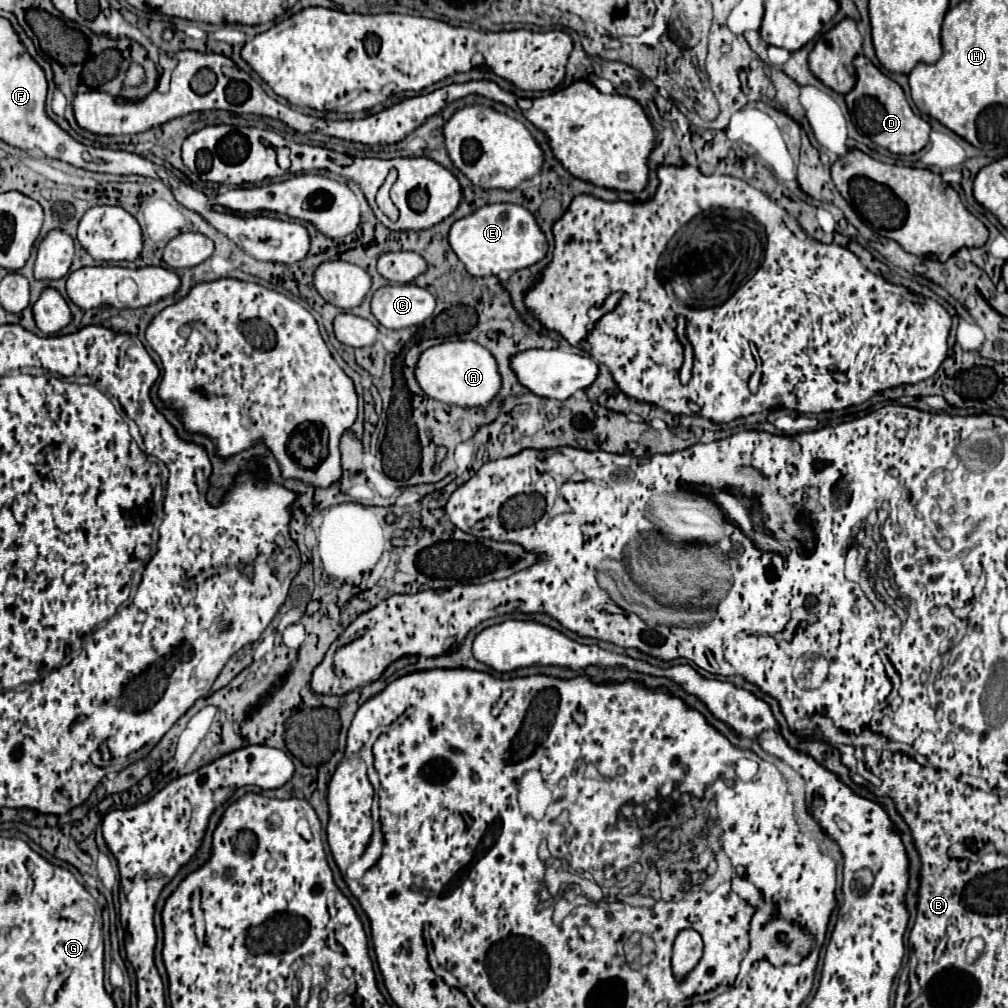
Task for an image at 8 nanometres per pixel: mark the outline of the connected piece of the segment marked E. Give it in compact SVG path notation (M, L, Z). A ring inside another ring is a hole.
M512 203L484 205L484 209L456 221L450 229L450 245L474 277L498 277L502 273L522 271L542 261L548 253L548 239L538 227L534 215L522 205Z

